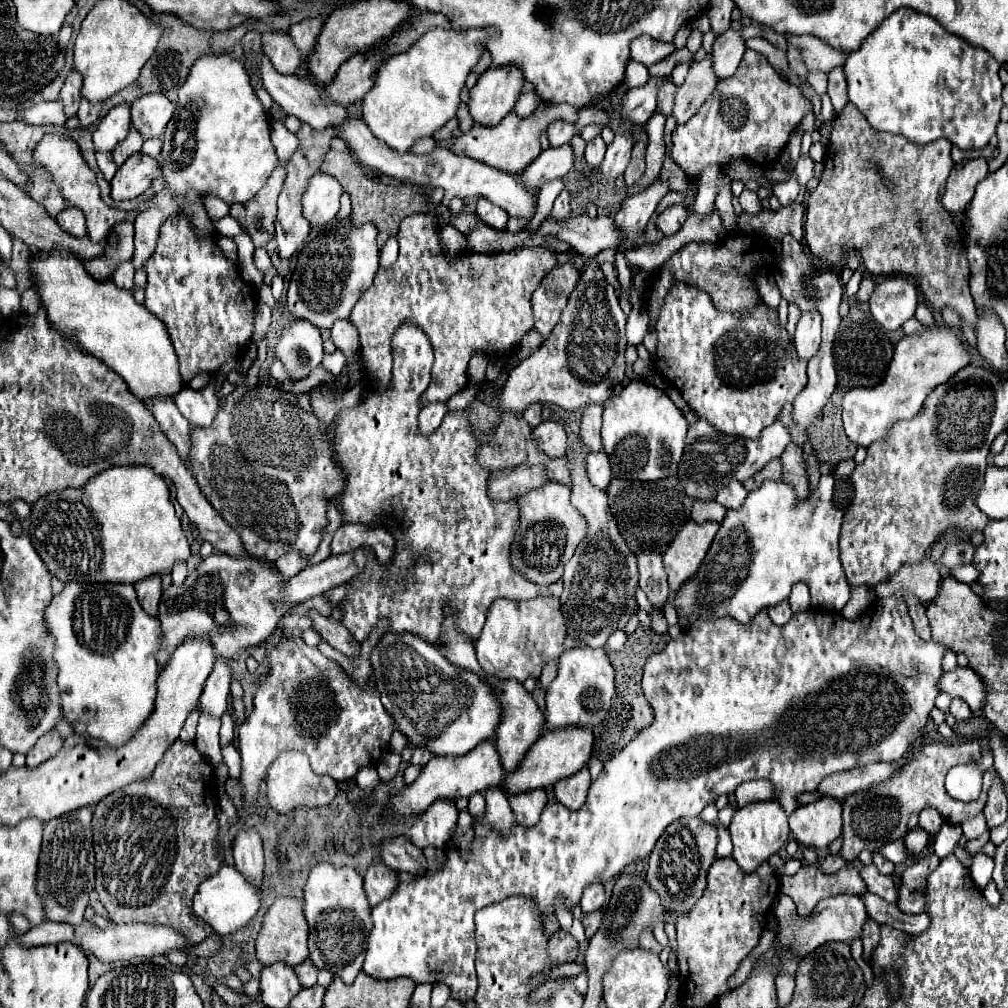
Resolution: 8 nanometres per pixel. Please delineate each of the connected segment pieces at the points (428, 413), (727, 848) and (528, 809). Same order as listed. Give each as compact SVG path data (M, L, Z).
M439 402L439 404L427 404L423 408L423 412L419 414L419 430L423 436L431 434L443 420L443 416L447 414L447 404Z
M717 822L715 824L717 826L717 832L719 832L719 844L717 844L717 856L719 858L725 858L725 856L731 856L731 852L733 852L733 846L731 846L731 838L729 838L729 830L721 824L721 822Z
M541 788L527 790L521 794L507 794L507 800L511 804L511 810L515 814L517 824L523 824L523 826L537 824L539 814L543 812L543 808L547 804L545 790L541 790Z

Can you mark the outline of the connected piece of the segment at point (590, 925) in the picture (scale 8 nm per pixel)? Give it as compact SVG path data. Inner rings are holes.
M597 910L597 912L593 912L593 914L585 914L581 922L583 922L583 926L585 926L587 938L591 938L591 936L599 930L599 926L601 926L601 912Z

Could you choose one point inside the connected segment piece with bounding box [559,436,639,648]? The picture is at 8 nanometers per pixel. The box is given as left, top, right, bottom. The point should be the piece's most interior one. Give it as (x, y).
(599, 583)

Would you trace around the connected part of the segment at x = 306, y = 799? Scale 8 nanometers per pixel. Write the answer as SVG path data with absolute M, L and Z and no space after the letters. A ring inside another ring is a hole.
M281 752L267 768L265 786L267 786L269 804L277 814L291 814L303 808L305 810L321 808L321 806L327 806L337 794L337 782L329 776L317 776L311 770L309 758L303 752Z

